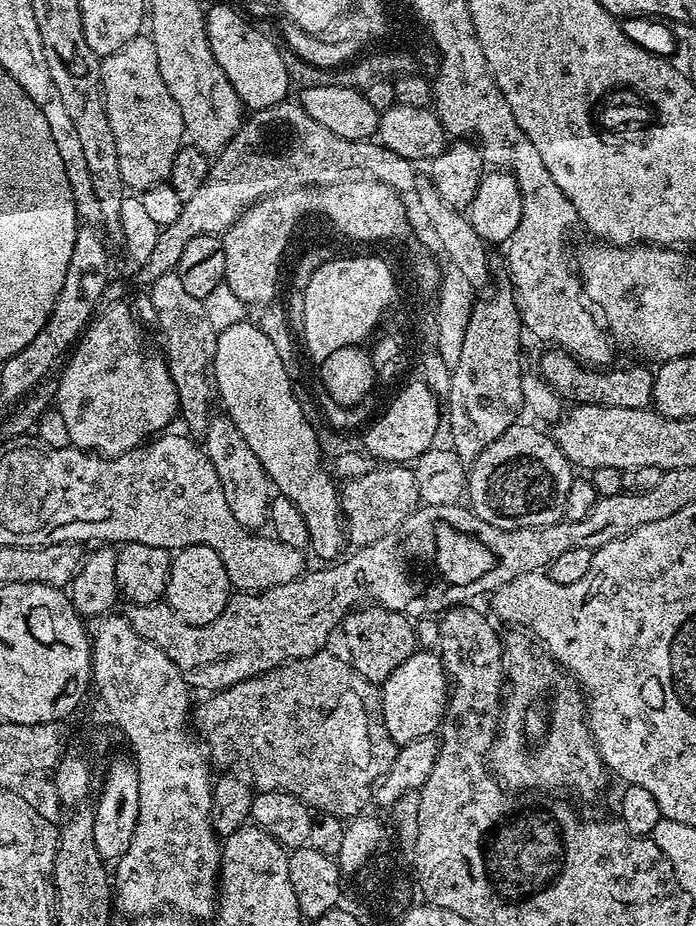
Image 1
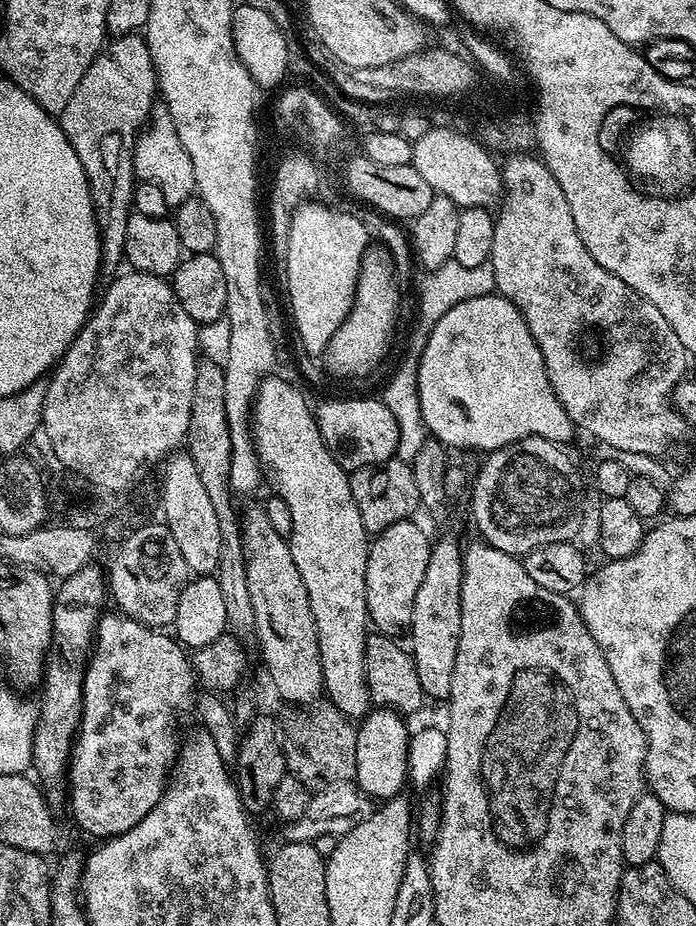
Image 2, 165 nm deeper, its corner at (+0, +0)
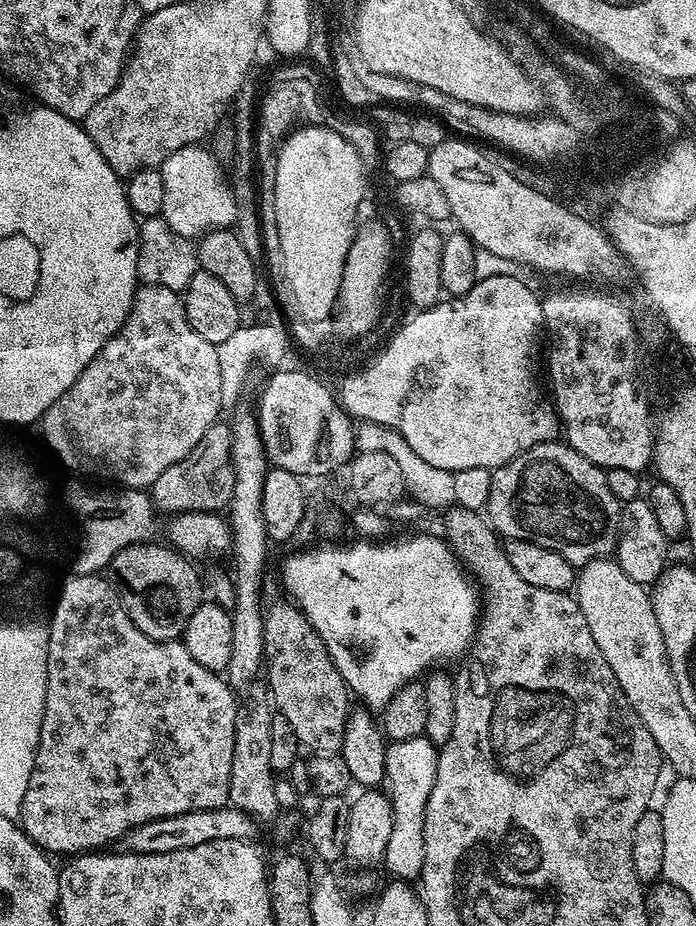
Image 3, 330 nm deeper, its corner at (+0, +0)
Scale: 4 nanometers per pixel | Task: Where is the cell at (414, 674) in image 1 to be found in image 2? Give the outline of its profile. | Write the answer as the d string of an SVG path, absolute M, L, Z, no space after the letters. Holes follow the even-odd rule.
M373 707L359 721L356 730L356 775L354 781L365 795L383 802L399 795L408 780L408 746L410 732L404 725L405 717L390 708Z

